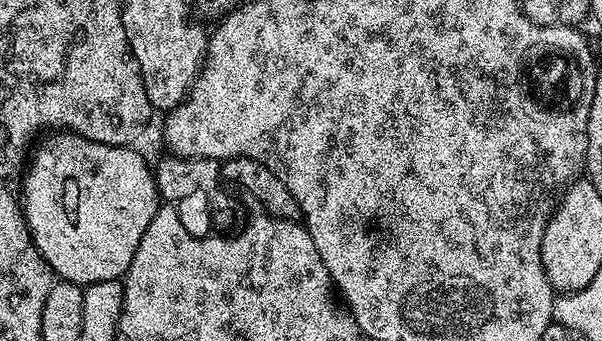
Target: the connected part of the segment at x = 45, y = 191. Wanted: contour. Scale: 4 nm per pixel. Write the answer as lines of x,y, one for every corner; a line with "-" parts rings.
65,130
55,131
46,138
42,145
39,143
33,149
32,159
20,180
22,212
30,228
30,237
58,280
83,286
105,280
122,280
128,266
132,266
136,246
140,246
148,222
152,222
160,207
151,165
146,165
145,158
134,146
92,142

